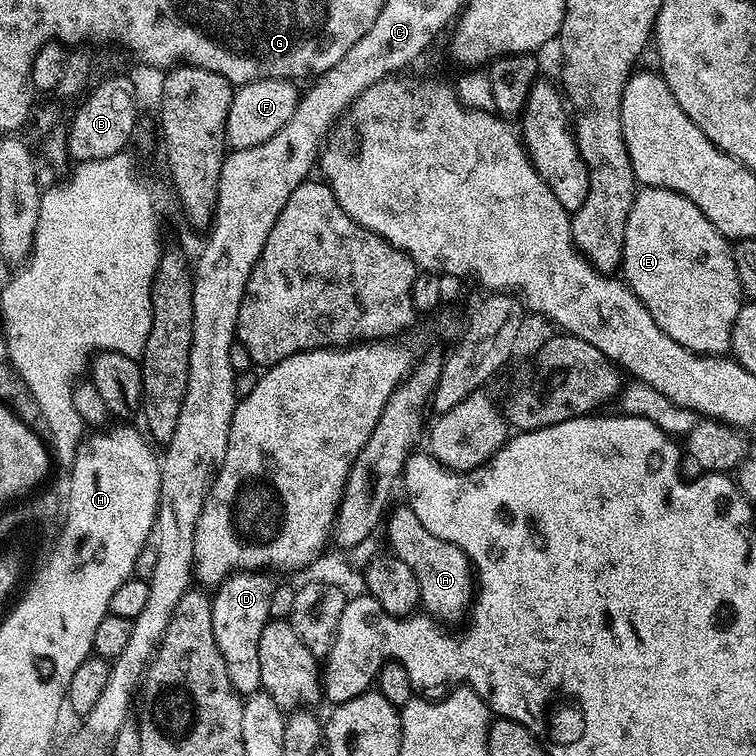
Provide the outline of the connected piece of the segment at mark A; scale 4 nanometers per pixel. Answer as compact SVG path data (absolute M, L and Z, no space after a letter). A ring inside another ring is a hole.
M407 506L394 508L386 516L388 544L392 547L389 549L391 555L398 557L402 562L406 562L406 566L410 566L410 570L414 570L420 586L420 602L423 611L431 616L433 620L449 622L448 620L461 619L460 621L463 621L474 603L474 569L467 554L458 546L438 538L438 534L430 534L430 530L426 530L426 526L422 526L422 522L418 522L418 514L414 514L411 508Z

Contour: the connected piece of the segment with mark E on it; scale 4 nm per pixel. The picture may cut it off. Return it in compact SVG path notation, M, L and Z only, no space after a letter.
M641 187L637 191L634 206L630 206L630 218L626 218L622 276L632 293L650 310L654 322L658 322L660 329L670 334L674 342L702 356L718 356L729 351L732 324L738 318L742 303L732 244L690 198L665 188Z

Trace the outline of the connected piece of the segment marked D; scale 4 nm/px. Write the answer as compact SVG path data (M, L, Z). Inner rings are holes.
M241 570L227 576L215 589L212 601L214 642L222 650L222 662L226 662L226 674L241 697L247 698L253 692L261 691L262 665L258 663L258 638L270 619L270 596L277 581L271 580L264 570Z

